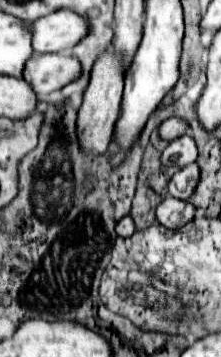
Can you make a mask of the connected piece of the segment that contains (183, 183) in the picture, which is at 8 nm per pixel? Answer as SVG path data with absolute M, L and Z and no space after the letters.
M188 164L184 166L180 172L176 172L170 182L168 182L168 194L178 198L178 200L186 200L190 196L190 192L194 190L194 184L198 182L198 176L200 176L200 170L198 170L198 164Z

